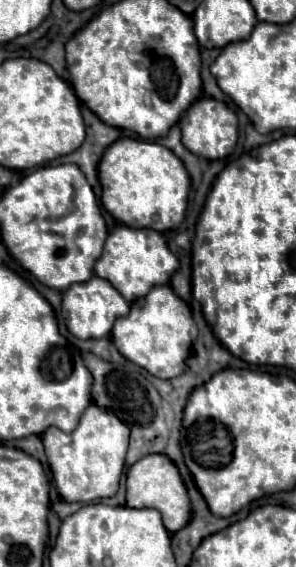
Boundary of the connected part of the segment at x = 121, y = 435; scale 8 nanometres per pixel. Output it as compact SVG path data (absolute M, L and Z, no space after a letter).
M89 404L81 416L79 426L71 434L61 432L59 428L49 428L43 432L41 440L55 486L65 502L85 504L91 500L115 496L125 466L129 428L117 416L113 416L113 412L99 408L97 404Z

